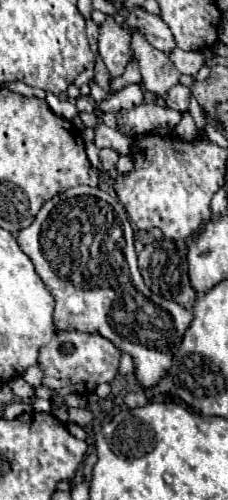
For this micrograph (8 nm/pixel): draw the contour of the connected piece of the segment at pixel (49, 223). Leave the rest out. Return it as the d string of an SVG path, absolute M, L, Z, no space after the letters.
M78 185L66 189L42 205L32 225L18 233L18 245L32 259L36 273L56 299L56 329L94 335L100 333L102 337L118 345L122 353L128 353L132 357L136 369L136 383L140 387L158 387L164 375L170 371L174 349L178 349L178 345L182 343L182 337L190 327L194 315L176 301L168 301L154 295L142 283L134 251L134 231L126 217L124 205L98 187Z

